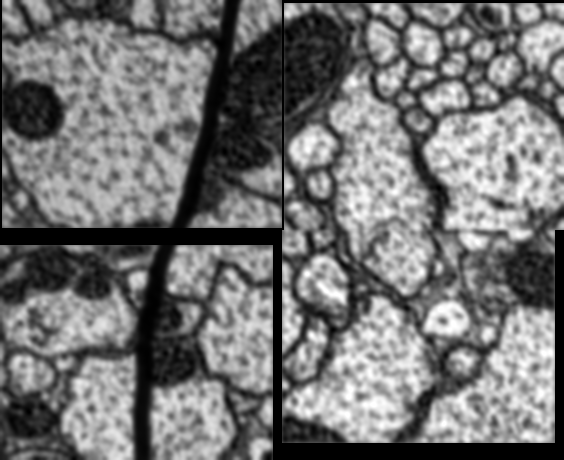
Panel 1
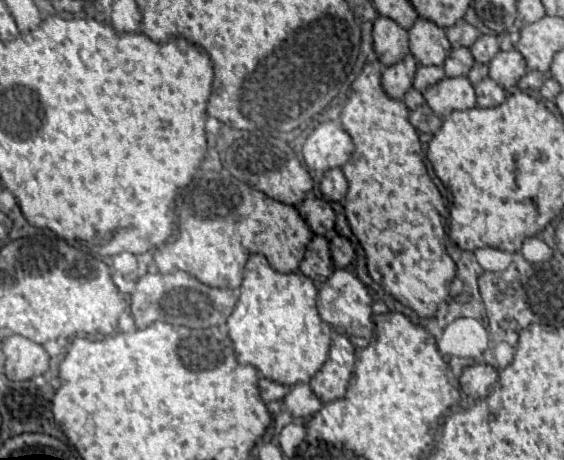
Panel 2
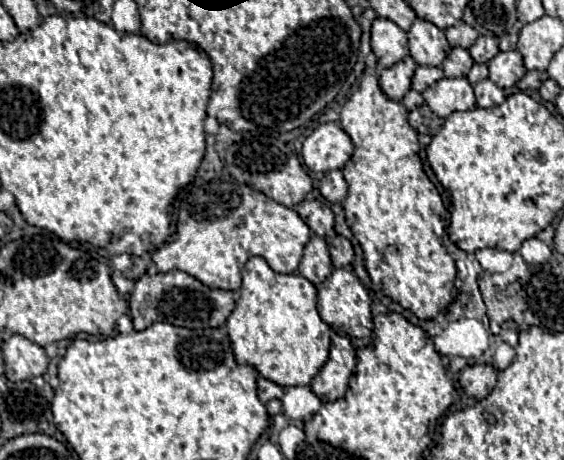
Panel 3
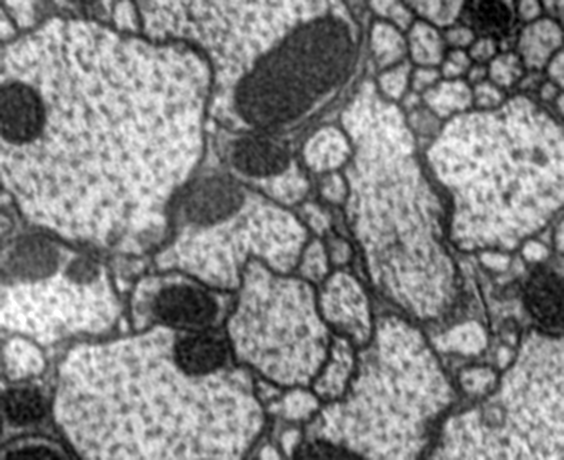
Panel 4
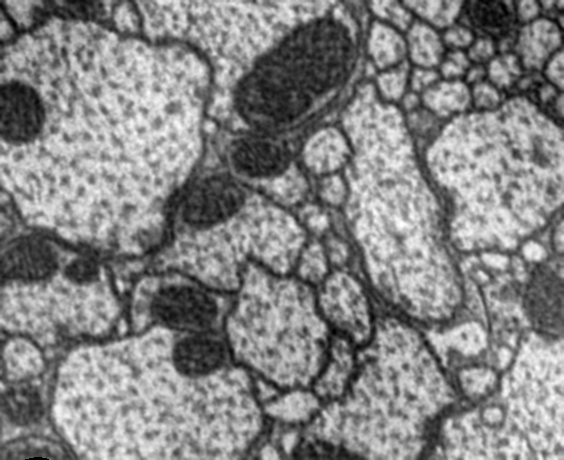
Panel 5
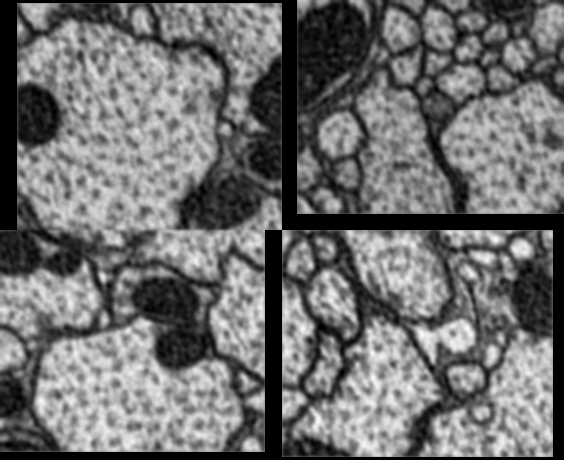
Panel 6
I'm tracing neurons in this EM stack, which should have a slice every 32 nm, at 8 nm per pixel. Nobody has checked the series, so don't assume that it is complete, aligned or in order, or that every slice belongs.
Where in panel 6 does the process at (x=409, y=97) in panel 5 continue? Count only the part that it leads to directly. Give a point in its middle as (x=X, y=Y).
(x=424, y=86)

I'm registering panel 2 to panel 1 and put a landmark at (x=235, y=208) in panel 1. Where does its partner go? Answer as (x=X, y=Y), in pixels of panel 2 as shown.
(x=254, y=212)

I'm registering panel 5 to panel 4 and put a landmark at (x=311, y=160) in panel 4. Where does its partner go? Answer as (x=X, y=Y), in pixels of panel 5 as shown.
(x=311, y=160)

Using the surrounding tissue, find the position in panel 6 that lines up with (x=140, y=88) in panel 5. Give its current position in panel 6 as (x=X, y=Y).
(x=156, y=90)

